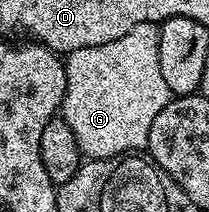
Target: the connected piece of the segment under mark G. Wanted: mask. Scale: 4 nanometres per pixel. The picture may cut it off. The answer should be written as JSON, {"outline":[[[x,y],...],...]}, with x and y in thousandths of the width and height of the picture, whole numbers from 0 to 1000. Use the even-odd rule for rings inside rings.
{"outline":[[[751,113],[641,118],[603,175],[321,245],[316,439],[297,552],[354,618],[388,736],[536,750],[550,731],[670,722],[703,698],[718,590],[813,476],[813,434],[756,311]]]}

